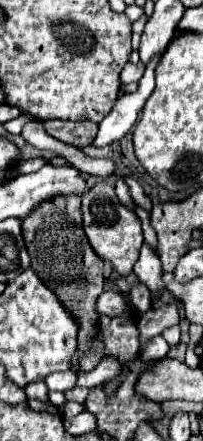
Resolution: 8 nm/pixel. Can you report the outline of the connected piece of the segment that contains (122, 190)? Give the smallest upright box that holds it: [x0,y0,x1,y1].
[116,180,134,210]

